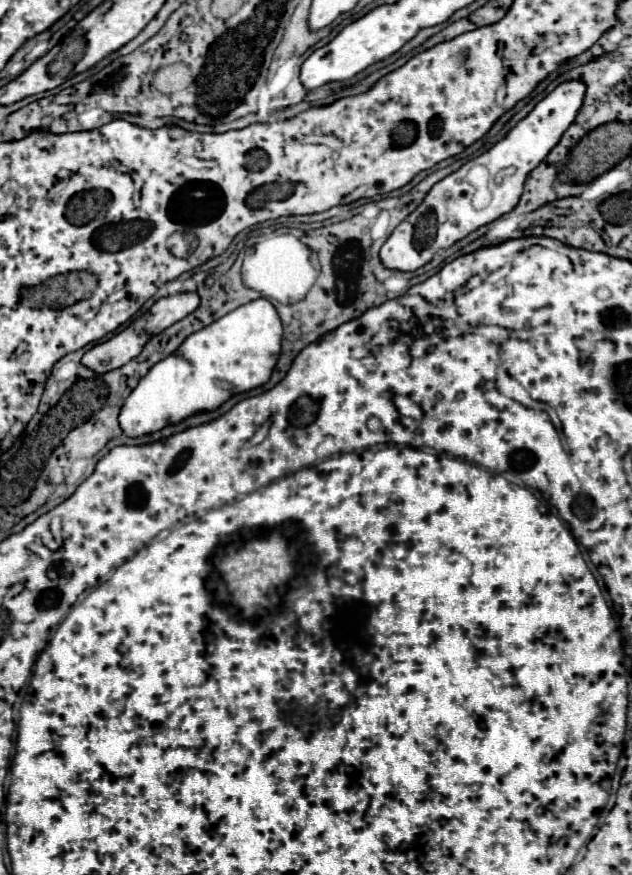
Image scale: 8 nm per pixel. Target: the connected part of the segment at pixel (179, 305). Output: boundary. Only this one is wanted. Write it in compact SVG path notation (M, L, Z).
M177 293L177 295L169 295L169 297L163 297L159 301L155 301L151 305L151 309L141 315L139 319L135 319L129 327L125 327L123 331L119 331L117 335L113 335L111 339L107 341L101 341L97 345L93 345L81 359L81 363L97 373L107 373L107 371L113 371L113 369L119 369L123 367L125 363L129 363L133 357L137 357L143 349L143 345L157 333L165 331L167 327L171 327L173 323L181 321L185 315L193 313L195 309L199 307L199 295L197 293Z

